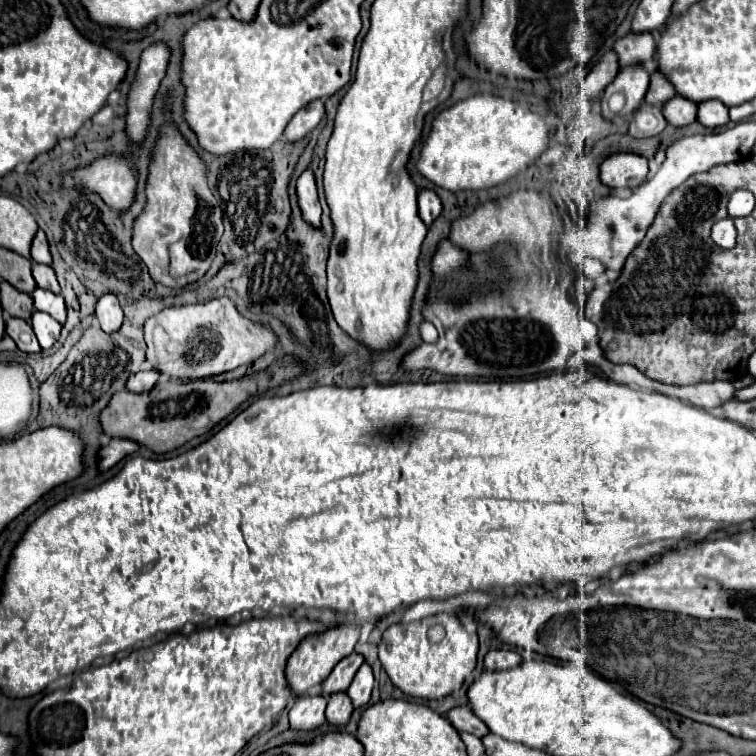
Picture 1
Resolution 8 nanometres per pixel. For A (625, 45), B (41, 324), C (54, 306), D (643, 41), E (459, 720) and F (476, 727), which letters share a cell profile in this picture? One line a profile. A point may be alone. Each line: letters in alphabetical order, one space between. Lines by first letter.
A D
B
C
E F

